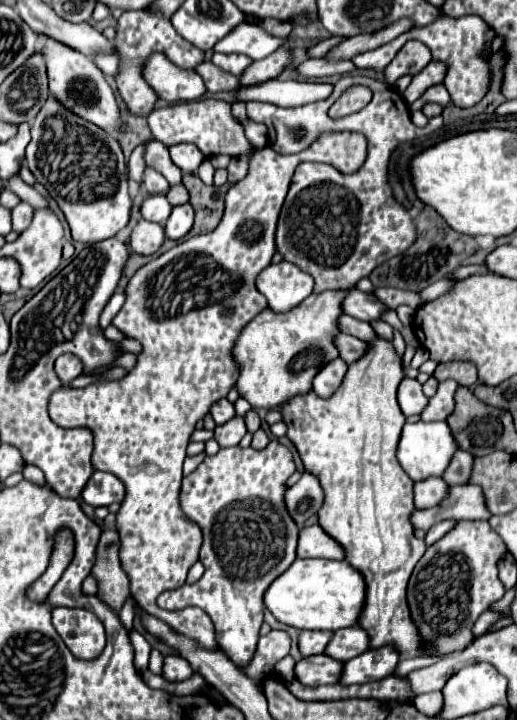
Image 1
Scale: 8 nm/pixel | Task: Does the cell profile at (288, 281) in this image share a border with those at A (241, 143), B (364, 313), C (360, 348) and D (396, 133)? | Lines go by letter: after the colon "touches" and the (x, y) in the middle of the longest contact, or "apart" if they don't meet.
A: touches (257, 287)
B: apart
C: apart
D: touches (303, 270)

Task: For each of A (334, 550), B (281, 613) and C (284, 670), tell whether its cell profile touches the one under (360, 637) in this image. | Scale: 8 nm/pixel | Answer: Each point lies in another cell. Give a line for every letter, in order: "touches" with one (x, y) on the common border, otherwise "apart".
A: apart
B: touches (345, 627)
C: apart

